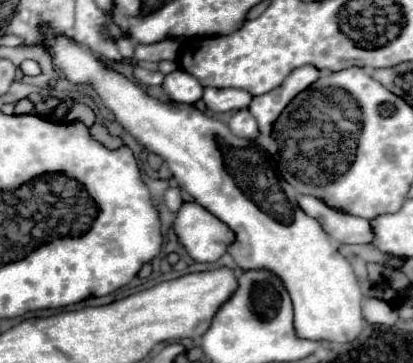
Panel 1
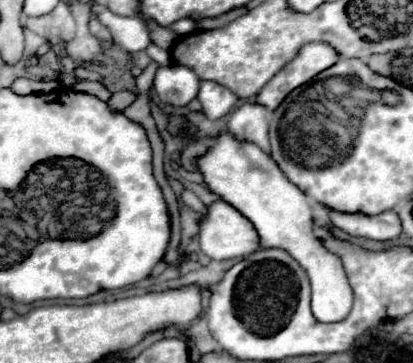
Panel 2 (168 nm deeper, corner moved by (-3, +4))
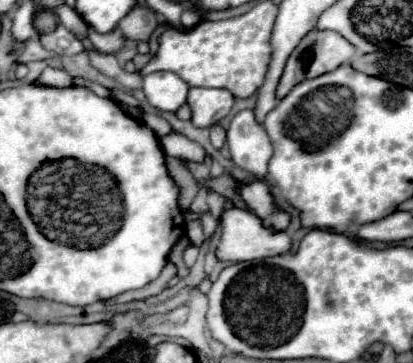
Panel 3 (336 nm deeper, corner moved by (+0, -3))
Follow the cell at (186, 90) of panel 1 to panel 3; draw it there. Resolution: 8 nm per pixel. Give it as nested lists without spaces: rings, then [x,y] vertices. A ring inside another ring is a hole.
[[[152,72],[144,78],[142,86],[146,100],[162,112],[176,112],[186,102],[188,88],[190,86],[174,72]]]

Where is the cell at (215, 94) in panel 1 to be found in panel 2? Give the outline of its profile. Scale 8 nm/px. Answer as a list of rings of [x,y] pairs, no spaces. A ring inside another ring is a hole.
[[[203,81],[197,97],[203,105],[203,113],[209,119],[221,119],[239,103],[239,97],[235,97],[235,93],[213,81]]]

